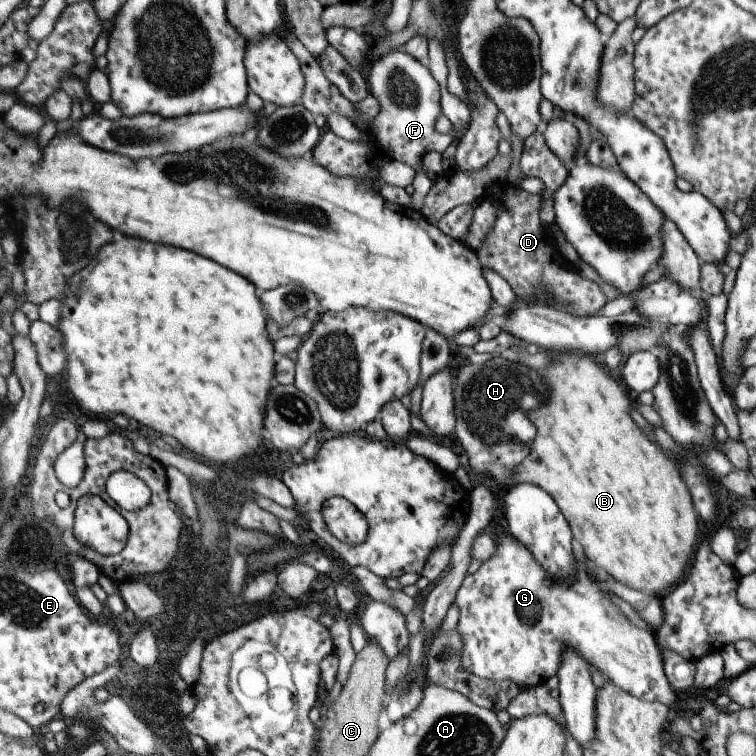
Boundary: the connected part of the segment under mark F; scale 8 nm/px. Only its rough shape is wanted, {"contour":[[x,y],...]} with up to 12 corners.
{"contour":[[403,49],[366,77],[381,112],[368,136],[417,170],[412,207],[434,188],[429,154],[456,135],[436,128],[439,82]]}

